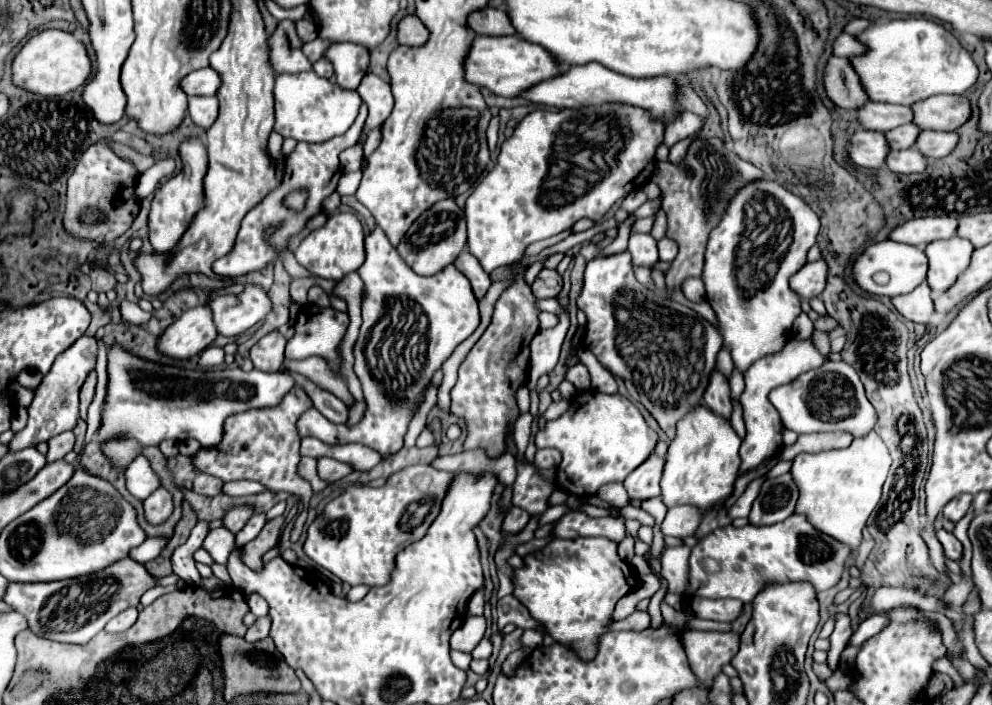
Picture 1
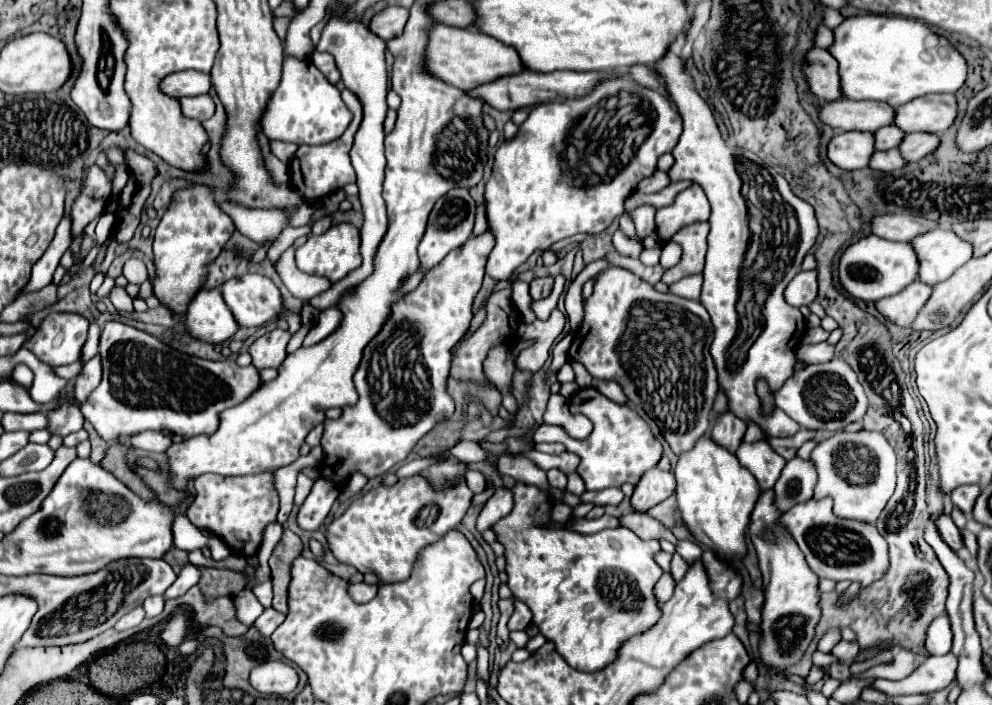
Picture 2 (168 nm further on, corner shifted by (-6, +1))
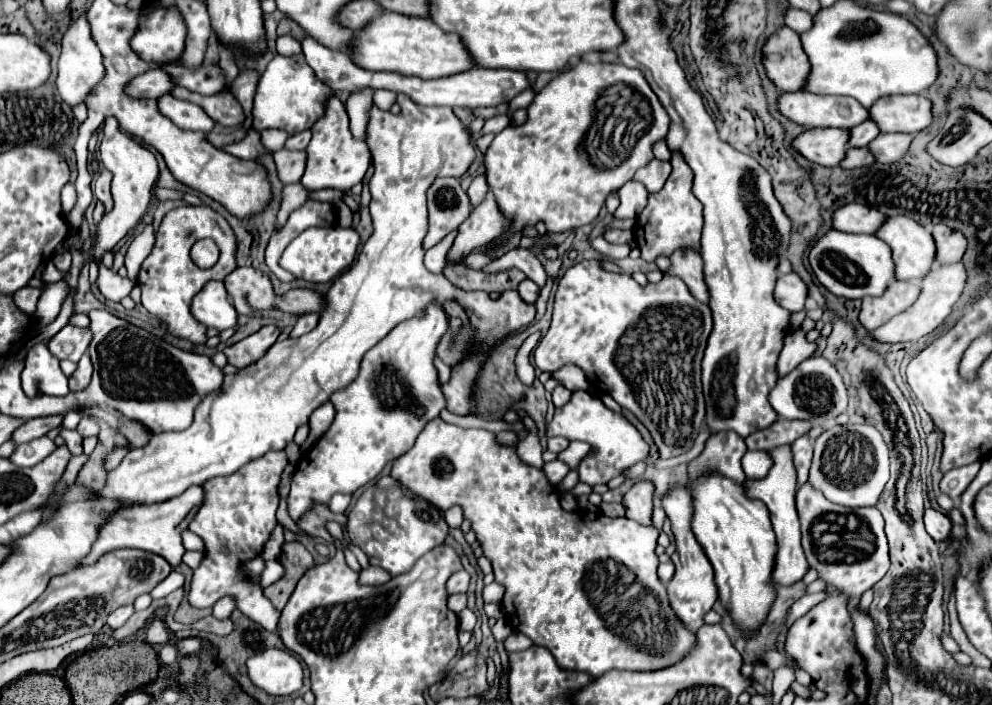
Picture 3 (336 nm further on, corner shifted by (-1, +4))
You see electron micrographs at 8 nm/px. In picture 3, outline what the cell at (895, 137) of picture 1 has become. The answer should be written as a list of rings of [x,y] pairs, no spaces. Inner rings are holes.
[[[871,119],[863,121],[861,125],[851,129],[851,139],[849,145],[851,147],[869,147],[869,143],[879,135],[879,127],[875,127],[875,123],[871,123]]]

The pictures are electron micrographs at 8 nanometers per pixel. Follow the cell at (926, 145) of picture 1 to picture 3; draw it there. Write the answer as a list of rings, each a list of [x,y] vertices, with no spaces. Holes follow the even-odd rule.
[[[881,133],[871,145],[871,153],[879,163],[895,163],[901,161],[913,141],[913,135],[907,133]]]

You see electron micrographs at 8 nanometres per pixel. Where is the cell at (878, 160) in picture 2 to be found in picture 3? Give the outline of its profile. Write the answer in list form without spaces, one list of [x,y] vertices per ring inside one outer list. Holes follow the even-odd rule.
[[[849,149],[847,157],[841,161],[843,169],[857,169],[857,167],[867,167],[875,163],[875,155],[871,155],[869,149]]]

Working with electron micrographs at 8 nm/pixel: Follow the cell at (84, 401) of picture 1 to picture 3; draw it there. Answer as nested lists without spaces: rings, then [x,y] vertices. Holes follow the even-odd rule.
[[[85,353],[85,355],[81,357],[81,361],[77,363],[77,371],[69,377],[69,389],[71,389],[71,391],[83,391],[83,389],[89,385],[89,381],[91,381],[91,373],[93,373],[91,359],[89,359],[89,355]]]

